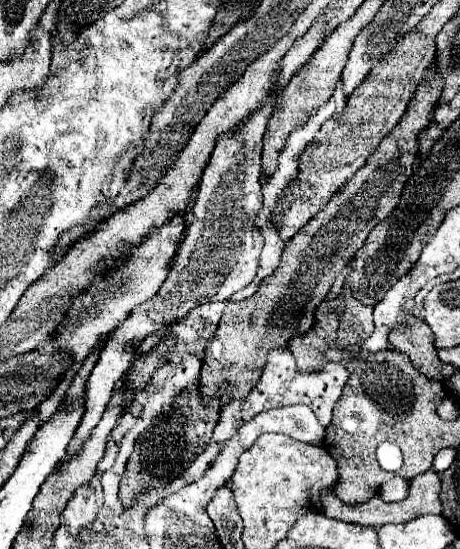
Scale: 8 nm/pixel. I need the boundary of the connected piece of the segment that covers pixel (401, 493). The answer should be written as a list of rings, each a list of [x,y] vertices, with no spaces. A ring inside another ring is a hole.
[[[394,475],[390,481],[386,481],[382,487],[380,487],[380,491],[378,491],[378,495],[384,499],[384,501],[404,501],[406,497],[408,497],[408,493],[410,493],[410,485],[408,485],[408,481],[406,479],[402,479],[400,475]]]

